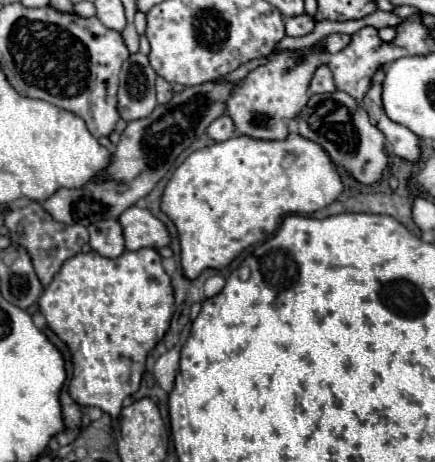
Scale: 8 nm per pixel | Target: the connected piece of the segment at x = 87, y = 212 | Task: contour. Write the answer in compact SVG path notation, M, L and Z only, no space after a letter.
M204 82L198 86L186 86L182 92L174 94L168 104L158 104L148 118L128 122L126 130L120 136L112 162L104 174L104 182L88 182L82 190L60 188L48 200L42 202L42 208L62 224L82 224L90 226L92 222L104 218L118 218L128 206L134 206L138 198L144 198L170 170L176 156L186 150L194 140L198 140L210 122L220 118L226 112L226 102L232 96L236 82Z

